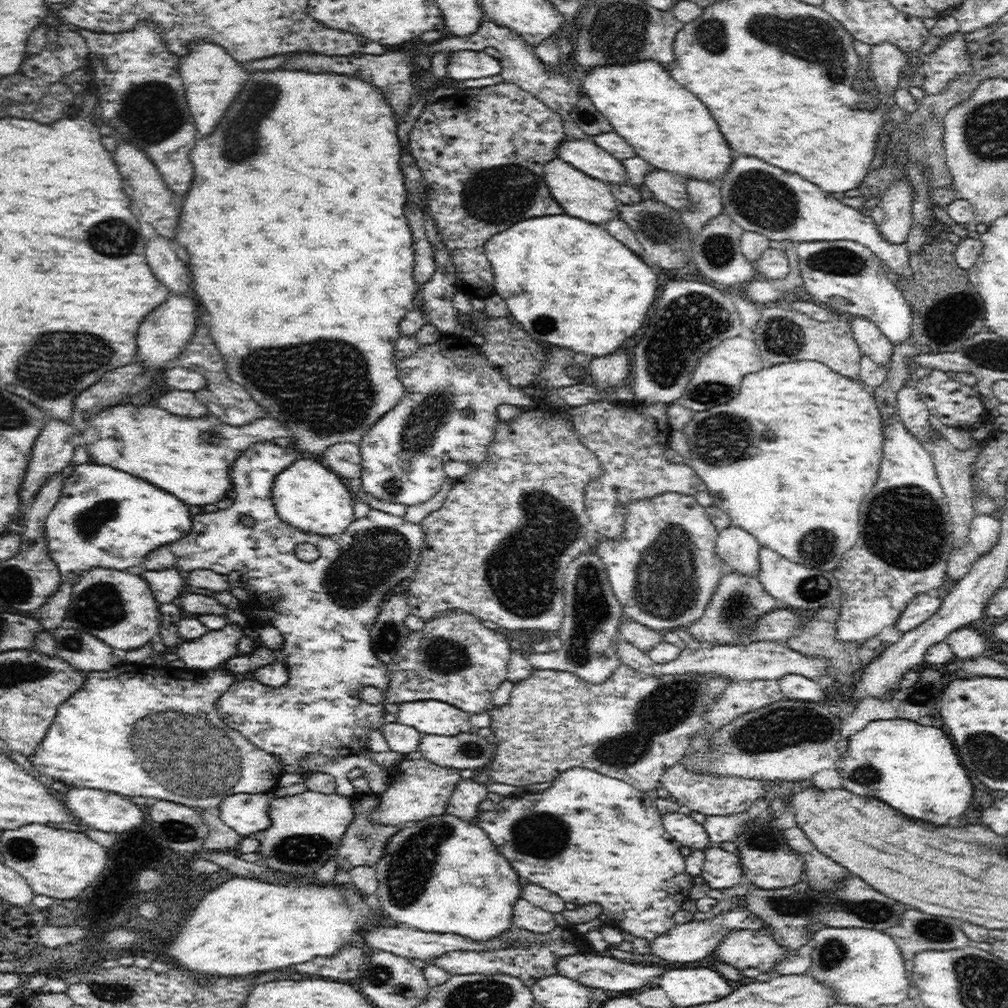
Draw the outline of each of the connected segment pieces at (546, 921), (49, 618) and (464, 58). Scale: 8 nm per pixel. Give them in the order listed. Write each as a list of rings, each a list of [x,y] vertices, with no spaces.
[[[522,897],[515,902],[513,922],[520,929],[538,934],[548,934],[557,927],[554,913],[548,912]]]
[[[61,583],[61,586],[46,600],[36,612],[40,613],[39,621],[46,630],[54,631],[65,619],[73,594],[73,583]]]
[[[461,50],[449,54],[447,76],[454,80],[484,78],[501,72],[501,62],[484,51]]]

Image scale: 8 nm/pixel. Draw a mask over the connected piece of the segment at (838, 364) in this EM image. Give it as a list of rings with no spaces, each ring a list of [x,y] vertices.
[[[781,302],[762,307],[761,317],[753,328],[753,336],[764,368],[797,360],[815,360],[826,364],[842,376],[857,379],[862,352],[853,337],[850,326],[850,322],[840,319],[814,320],[811,316],[792,310],[787,304]]]

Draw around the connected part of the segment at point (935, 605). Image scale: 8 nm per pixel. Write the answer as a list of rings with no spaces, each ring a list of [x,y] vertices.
[[[928,594],[916,596],[914,601],[908,603],[908,606],[900,614],[900,618],[895,622],[897,629],[904,634],[920,626],[925,620],[936,614],[942,601],[940,598],[932,598]]]

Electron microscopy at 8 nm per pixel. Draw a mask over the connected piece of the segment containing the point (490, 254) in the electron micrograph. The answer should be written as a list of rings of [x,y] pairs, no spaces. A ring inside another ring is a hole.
[[[566,213],[522,220],[507,228],[506,232],[491,236],[486,241],[484,254],[492,265],[495,293],[505,300],[510,316],[516,316],[516,321],[527,335],[545,346],[573,350],[586,360],[608,356],[632,338],[640,330],[658,292],[652,266],[648,268],[640,256],[610,236],[606,223],[596,226]]]

